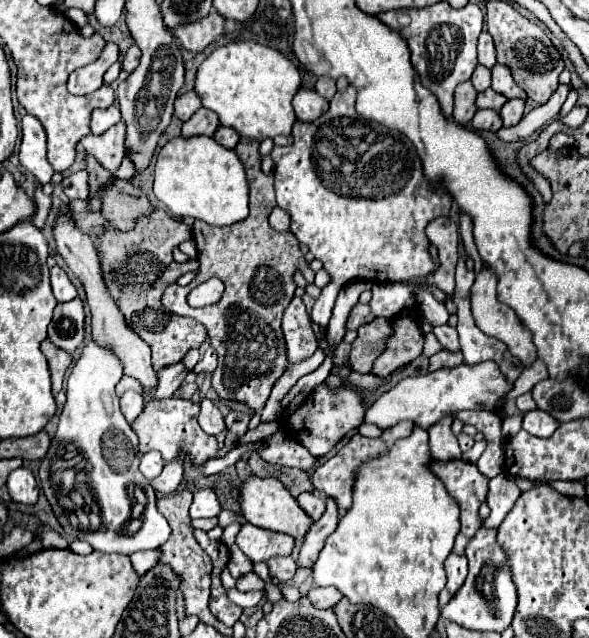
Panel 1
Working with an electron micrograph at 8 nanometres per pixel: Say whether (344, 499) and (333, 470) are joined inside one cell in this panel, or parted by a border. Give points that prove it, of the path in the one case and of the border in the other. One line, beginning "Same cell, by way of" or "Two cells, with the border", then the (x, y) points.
Same cell, by way of (337, 487)

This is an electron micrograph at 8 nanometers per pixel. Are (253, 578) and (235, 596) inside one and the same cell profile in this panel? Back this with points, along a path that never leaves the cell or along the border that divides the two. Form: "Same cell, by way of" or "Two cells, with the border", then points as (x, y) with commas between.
Two cells, with the border (235, 587), (237, 587), (239, 591), (244, 592), (264, 591)

